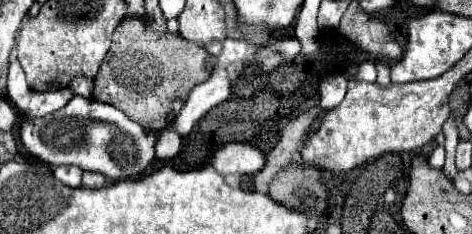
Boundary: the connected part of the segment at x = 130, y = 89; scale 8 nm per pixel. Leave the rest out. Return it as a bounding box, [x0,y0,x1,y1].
[93,18,209,130]

